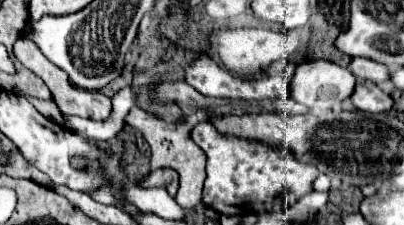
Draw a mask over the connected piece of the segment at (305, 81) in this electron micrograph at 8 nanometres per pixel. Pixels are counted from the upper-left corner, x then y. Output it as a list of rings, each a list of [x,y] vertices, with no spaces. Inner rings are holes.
[[[328,59],[304,61],[298,65],[292,81],[292,99],[320,111],[328,101],[344,101],[352,95],[356,77],[348,67]]]

